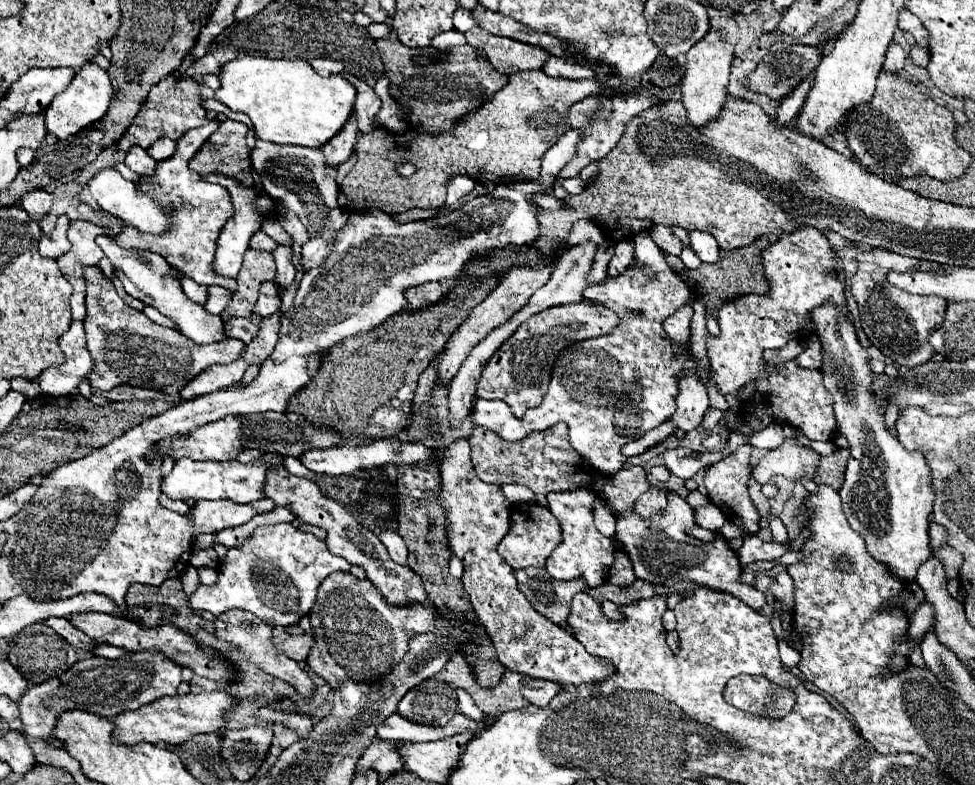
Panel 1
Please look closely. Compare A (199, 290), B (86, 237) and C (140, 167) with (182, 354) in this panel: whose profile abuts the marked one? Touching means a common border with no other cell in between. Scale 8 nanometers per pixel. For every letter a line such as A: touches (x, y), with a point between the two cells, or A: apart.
A: apart
B: touches (85, 287)
C: apart

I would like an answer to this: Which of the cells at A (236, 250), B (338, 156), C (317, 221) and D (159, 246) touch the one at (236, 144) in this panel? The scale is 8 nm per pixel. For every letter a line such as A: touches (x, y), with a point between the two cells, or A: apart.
A: touches (230, 177)
B: apart
C: touches (250, 160)
D: touches (198, 150)

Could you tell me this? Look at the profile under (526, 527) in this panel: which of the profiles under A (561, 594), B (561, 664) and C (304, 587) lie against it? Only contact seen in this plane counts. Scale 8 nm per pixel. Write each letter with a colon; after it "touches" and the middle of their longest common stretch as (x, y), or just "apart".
A: touches (529, 566)
B: touches (502, 538)
C: apart

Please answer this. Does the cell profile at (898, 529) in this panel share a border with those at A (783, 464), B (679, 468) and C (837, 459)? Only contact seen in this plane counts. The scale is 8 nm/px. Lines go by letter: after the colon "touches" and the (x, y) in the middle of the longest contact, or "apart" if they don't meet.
A: apart
B: apart
C: touches (844, 470)

